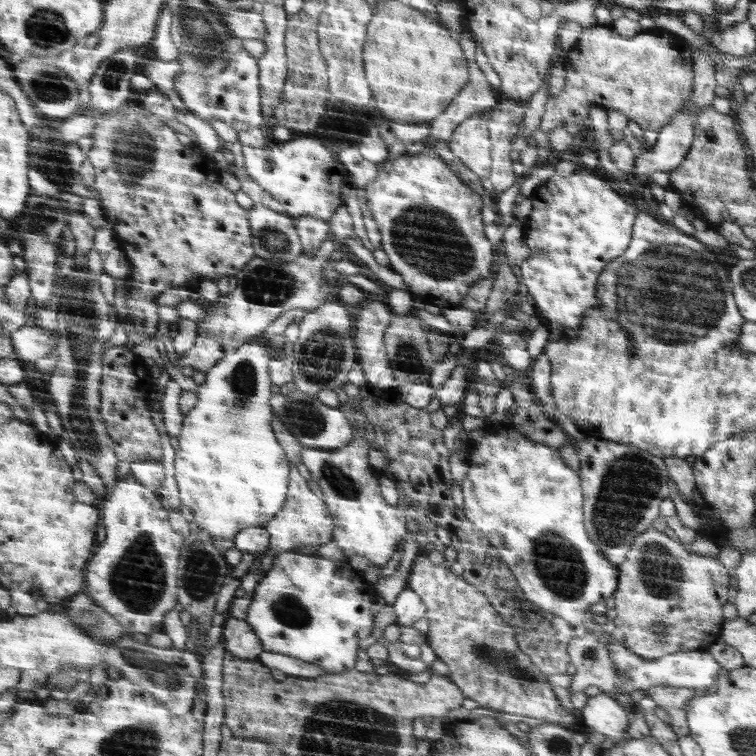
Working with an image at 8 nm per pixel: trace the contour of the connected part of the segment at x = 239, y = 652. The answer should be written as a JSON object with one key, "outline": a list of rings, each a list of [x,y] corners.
{"outline":[[[228,615],[221,634],[225,650],[241,659],[256,659],[263,646],[257,632],[243,619]]]}

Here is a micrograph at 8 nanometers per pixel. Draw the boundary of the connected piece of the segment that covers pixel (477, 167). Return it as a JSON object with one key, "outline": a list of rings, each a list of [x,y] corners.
{"outline":[[[472,115],[447,141],[450,150],[480,178],[488,178],[491,171],[491,138],[486,123],[485,117]]]}

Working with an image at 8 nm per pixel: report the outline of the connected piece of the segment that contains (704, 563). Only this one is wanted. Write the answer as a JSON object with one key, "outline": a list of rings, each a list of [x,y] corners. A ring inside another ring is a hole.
{"outline":[[[653,528],[646,530],[646,532],[639,535],[639,537],[630,546],[630,550],[627,551],[625,562],[620,565],[620,578],[619,578],[619,590],[615,592],[615,610],[616,617],[613,620],[614,626],[620,628],[624,633],[624,642],[635,655],[641,656],[646,660],[656,660],[663,656],[671,655],[682,651],[696,651],[696,650],[708,650],[711,644],[720,640],[723,626],[726,620],[723,618],[722,607],[728,602],[728,592],[730,588],[730,572],[720,563],[716,558],[711,556],[702,556],[696,553],[686,551],[686,545],[677,538],[670,539],[666,534],[658,532]]]}

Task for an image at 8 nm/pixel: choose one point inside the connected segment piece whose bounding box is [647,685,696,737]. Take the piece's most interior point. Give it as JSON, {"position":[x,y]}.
{"position":[673,700]}

